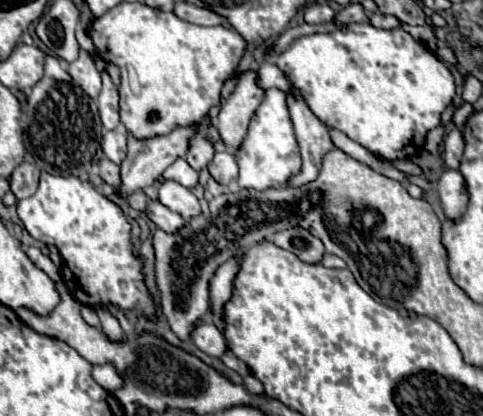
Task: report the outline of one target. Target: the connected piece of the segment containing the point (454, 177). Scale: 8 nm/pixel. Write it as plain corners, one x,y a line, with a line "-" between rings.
447,169
437,183
437,193
445,217
451,221
459,221
459,217
463,217
463,209
467,207
467,191
463,175
459,171

